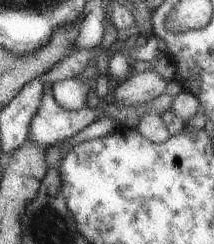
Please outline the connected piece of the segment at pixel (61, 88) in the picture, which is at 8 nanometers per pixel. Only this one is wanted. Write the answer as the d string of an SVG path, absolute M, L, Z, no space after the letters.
M78 77L62 79L51 84L53 99L64 110L75 111L86 106L86 94L94 91L95 79L79 80Z

